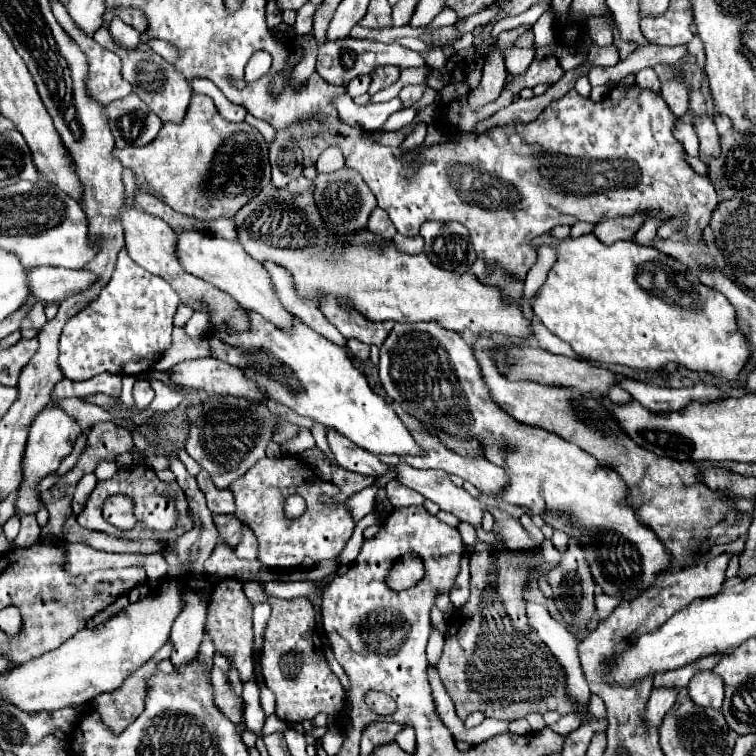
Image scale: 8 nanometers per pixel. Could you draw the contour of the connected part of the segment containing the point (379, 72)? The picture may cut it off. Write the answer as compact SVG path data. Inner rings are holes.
M385 65L385 67L379 67L375 69L375 73L371 75L371 87L369 87L369 93L377 93L379 89L387 89L389 85L393 85L397 79L399 79L399 73L401 69L399 67L393 67L393 65Z

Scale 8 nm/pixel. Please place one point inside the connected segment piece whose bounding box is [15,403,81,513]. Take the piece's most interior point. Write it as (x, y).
(51, 436)

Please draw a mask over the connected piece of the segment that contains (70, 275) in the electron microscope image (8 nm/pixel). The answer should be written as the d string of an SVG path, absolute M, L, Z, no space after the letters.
M33 267L27 271L27 285L31 295L41 303L63 301L69 295L81 293L91 283L95 275L83 269L63 269L63 267Z

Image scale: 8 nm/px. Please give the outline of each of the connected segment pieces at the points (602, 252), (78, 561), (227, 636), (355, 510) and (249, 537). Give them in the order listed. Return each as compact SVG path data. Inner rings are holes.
M545 233L535 237L531 245L535 251L541 245L549 245L557 251L557 261L533 299L533 311L543 325L561 341L569 343L581 359L601 365L627 365L643 371L683 365L693 371L715 373L725 381L735 379L749 359L749 345L735 325L735 309L731 309L731 303L719 291L699 283L675 257L635 241L605 245L593 233L561 241Z
M67 543L67 571L71 575L87 575L97 569L121 569L127 567L129 555L125 553L103 553L83 543Z
M221 579L215 583L213 593L211 593L211 601L207 607L207 621L205 621L205 631L211 635L213 643L215 643L215 635L219 635L219 647L215 647L219 653L223 653L237 671L243 683L247 682L254 675L254 633L252 623L253 605L245 595L243 590L243 582L239 579Z
M389 473L387 477L377 479L377 483L375 483L373 487L367 487L367 489L359 491L359 493L355 493L353 497L349 497L349 499L345 501L345 507L349 509L349 513L351 513L351 517L353 517L355 523L357 523L363 515L369 515L371 511L375 511L375 493L377 493L379 487L383 487L383 485L385 485L387 481L391 481L391 479L393 479L393 475Z
M243 525L243 529L241 529L241 541L235 547L235 553L241 559L255 559L255 555L257 555L257 541L247 525Z

